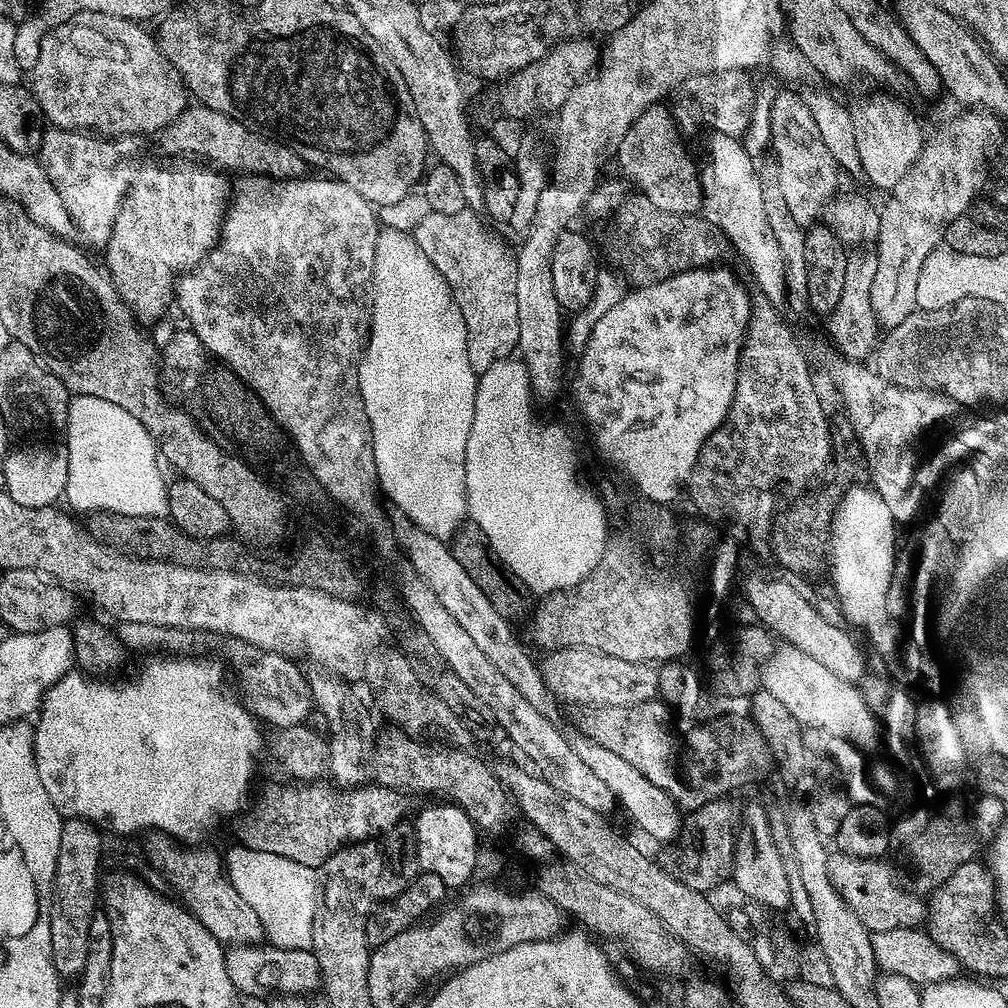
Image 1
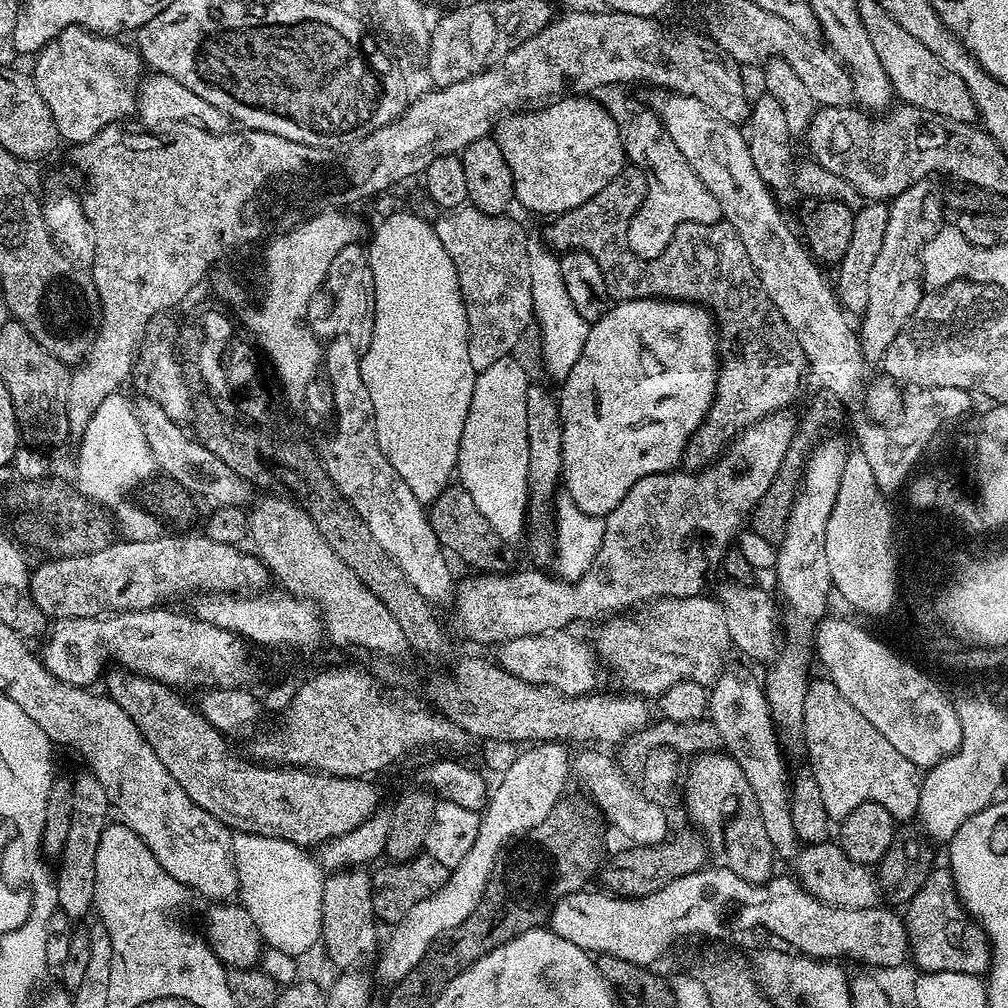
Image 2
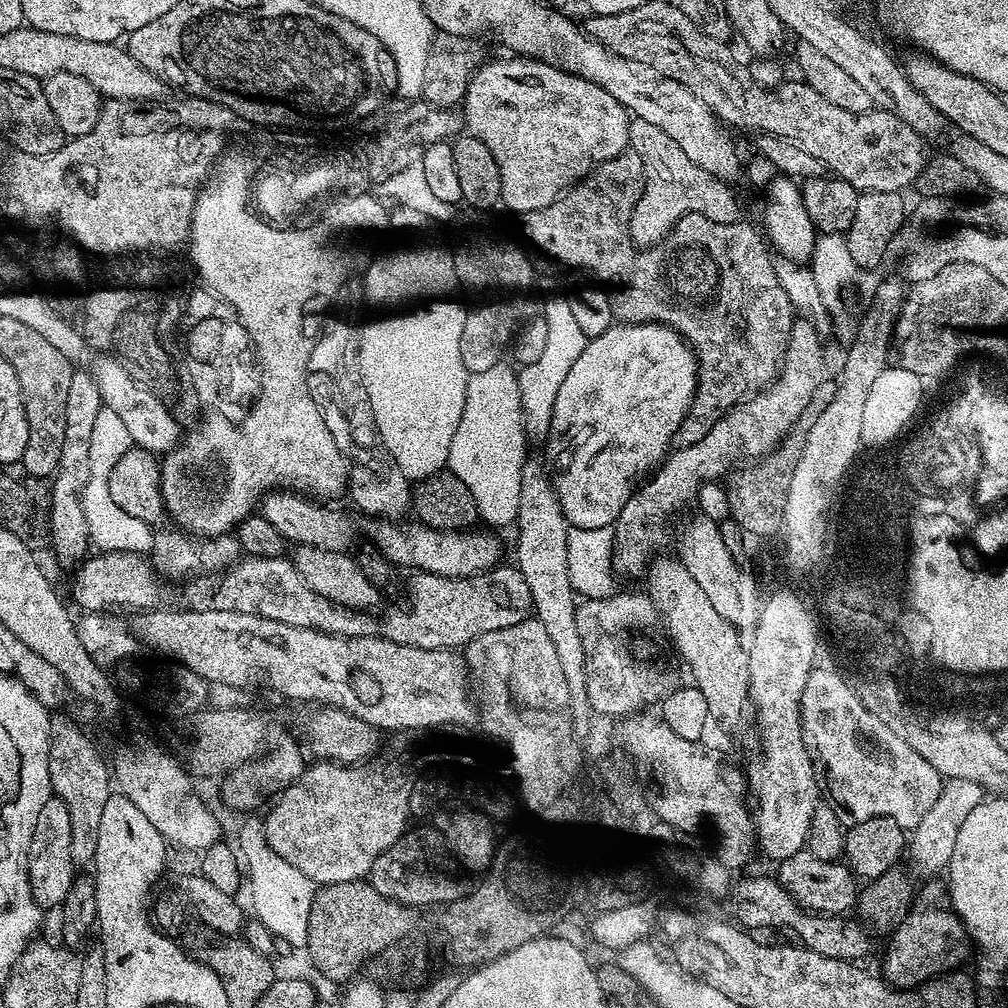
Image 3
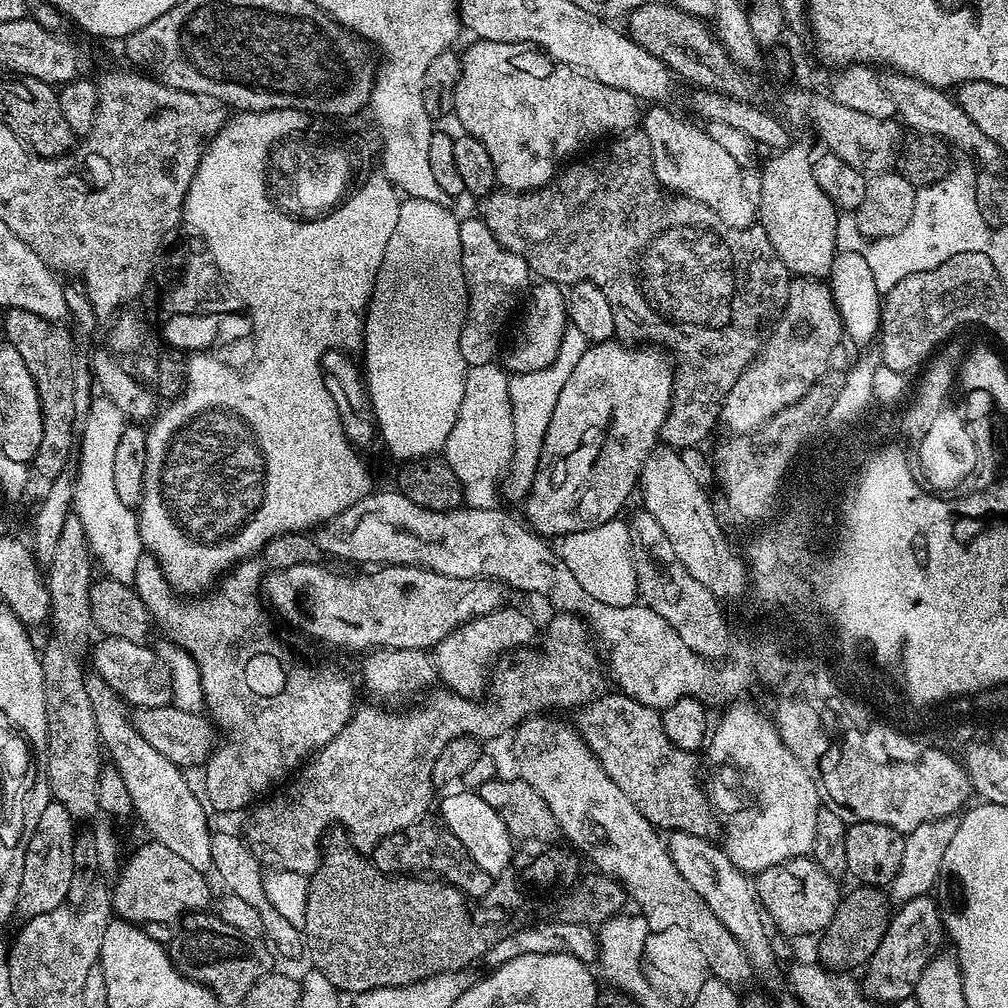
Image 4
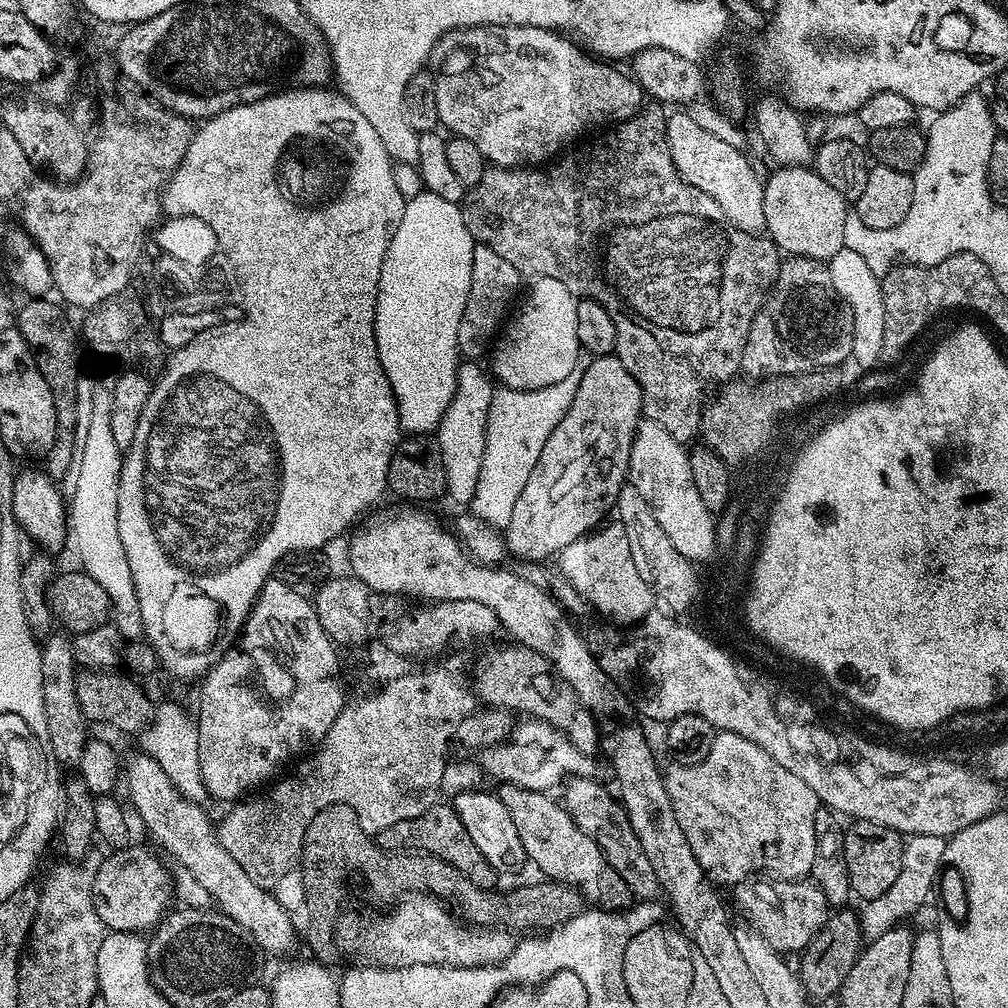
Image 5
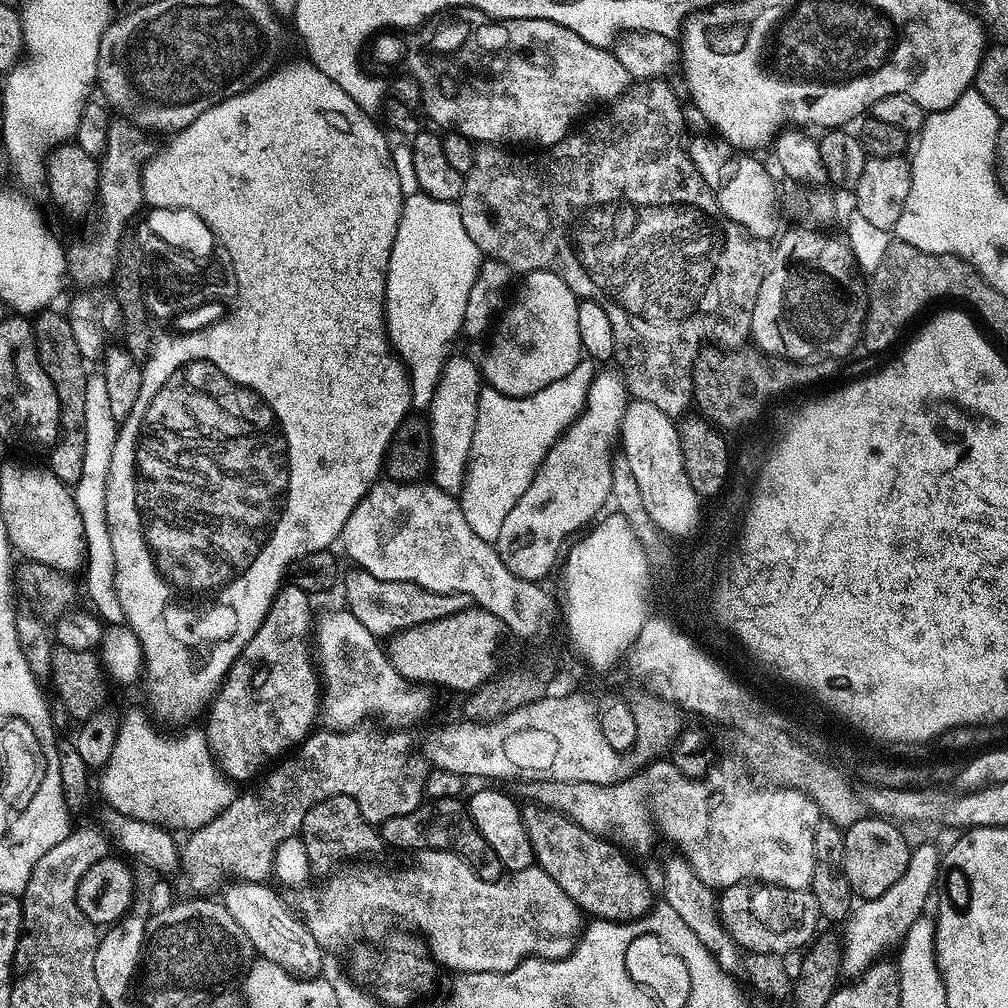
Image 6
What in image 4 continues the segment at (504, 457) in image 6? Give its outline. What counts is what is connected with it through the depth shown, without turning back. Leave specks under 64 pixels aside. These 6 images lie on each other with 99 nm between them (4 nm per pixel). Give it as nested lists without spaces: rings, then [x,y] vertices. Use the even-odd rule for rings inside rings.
[[[569,326],[564,331],[558,358],[554,358],[554,362],[550,362],[546,370],[534,370],[530,374],[509,375],[508,385],[514,418],[514,454],[502,492],[503,495],[505,492],[510,499],[520,502],[527,497],[528,490],[532,486],[532,479],[536,476],[536,467],[542,454],[542,442],[546,438],[546,426],[550,426],[550,418],[554,415],[558,394],[562,394],[562,386],[566,386],[566,378],[570,378],[570,370],[578,366],[578,358],[586,354],[589,346],[590,341],[576,328]]]

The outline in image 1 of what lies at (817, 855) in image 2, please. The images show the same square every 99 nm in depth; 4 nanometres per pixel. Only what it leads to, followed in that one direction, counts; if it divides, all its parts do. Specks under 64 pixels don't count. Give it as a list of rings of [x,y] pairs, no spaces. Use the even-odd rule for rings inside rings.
[[[839,850],[833,851],[828,858],[828,877],[846,906],[854,910],[865,927],[881,932],[890,928],[914,928],[925,919],[926,904],[921,897],[896,885],[890,869],[883,859],[863,860]]]

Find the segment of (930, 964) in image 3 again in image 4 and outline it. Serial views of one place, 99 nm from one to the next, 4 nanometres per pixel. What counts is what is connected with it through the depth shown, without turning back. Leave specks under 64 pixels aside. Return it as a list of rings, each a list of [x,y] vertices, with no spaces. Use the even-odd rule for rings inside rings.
[[[928,894],[910,898],[891,913],[886,934],[882,934],[878,950],[874,950],[874,954],[868,958],[862,972],[862,992],[869,1000],[881,1000],[884,1006],[889,1006],[897,1000],[909,999],[915,993],[922,970],[926,970],[926,966],[941,951],[940,943],[946,940],[942,908],[931,898]]]

